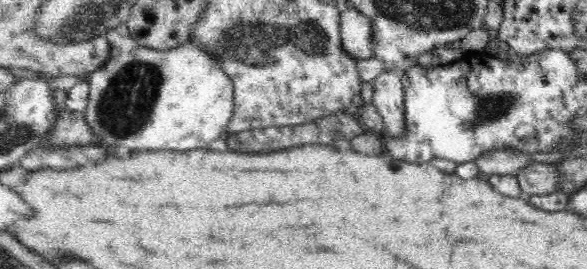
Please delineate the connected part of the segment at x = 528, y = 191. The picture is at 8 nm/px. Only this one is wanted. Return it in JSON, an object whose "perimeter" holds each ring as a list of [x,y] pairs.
{"perimeter":[[[529,163],[516,173],[522,198],[527,200],[531,195],[547,195],[559,190],[556,164]]]}

